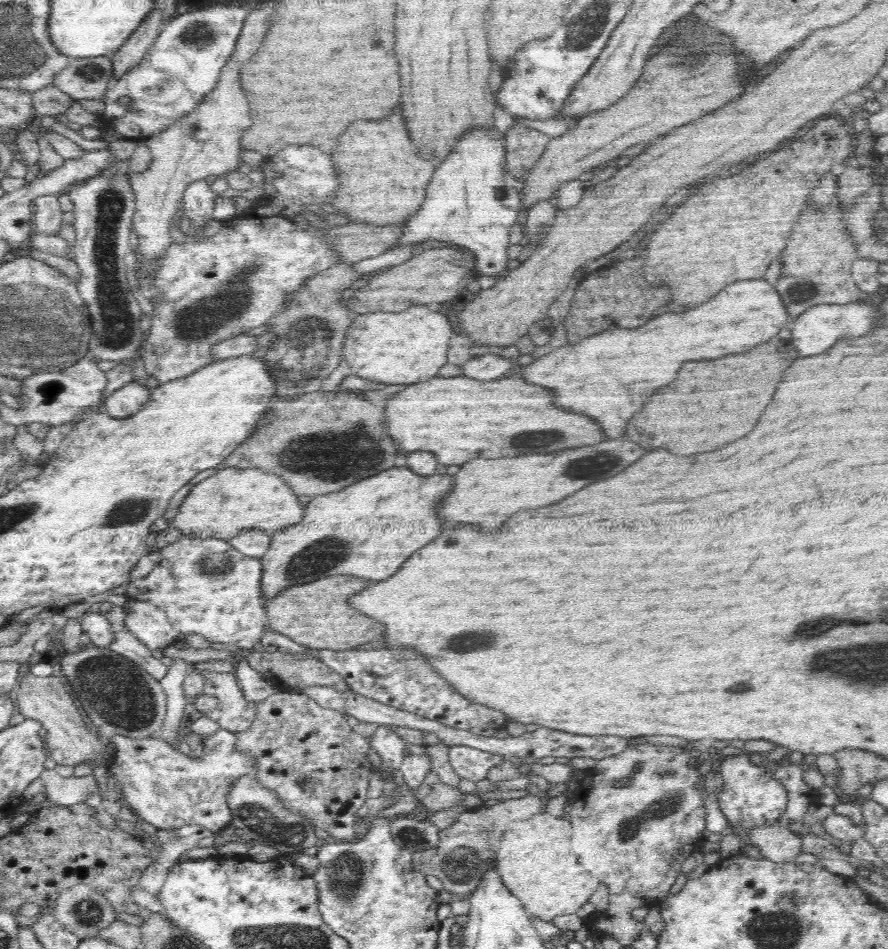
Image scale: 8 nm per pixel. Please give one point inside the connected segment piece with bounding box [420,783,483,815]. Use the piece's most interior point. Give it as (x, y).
(441, 797)

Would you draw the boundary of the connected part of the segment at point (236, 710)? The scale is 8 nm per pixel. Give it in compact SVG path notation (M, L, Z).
M202 671L201 674L205 676L202 694L214 696L217 700L217 707L213 711L201 715L234 733L246 730L255 719L258 704L244 699L244 691L234 673Z

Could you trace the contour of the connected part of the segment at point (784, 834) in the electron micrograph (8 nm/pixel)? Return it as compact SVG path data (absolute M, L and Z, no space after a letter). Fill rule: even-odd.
M785 814L771 825L752 827L746 831L747 842L758 846L763 858L772 862L789 863L800 854L802 839L788 829Z

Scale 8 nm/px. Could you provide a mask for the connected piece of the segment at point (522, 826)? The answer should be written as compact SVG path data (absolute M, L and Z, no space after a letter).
M547 813L510 822L500 841L498 870L502 883L520 899L525 911L534 917L551 922L558 915L575 913L598 888L598 880L586 872L570 846L570 822L553 818Z

